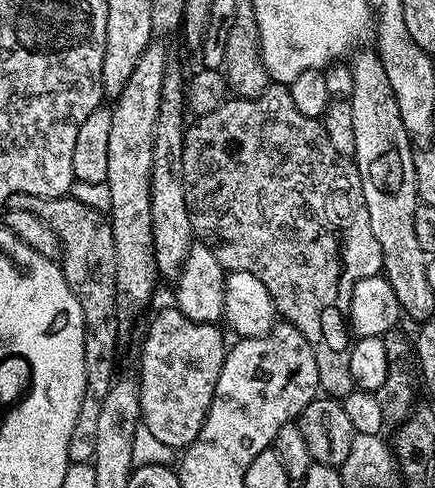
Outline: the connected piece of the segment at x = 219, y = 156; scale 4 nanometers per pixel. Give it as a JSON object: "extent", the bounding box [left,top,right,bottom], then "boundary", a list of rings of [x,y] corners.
{"extent":[183,83,383,398],"boundary":[[[272,83],[257,98],[228,98],[224,100],[217,110],[209,114],[198,117],[194,121],[196,124],[188,123],[183,134],[183,185],[185,186],[185,202],[187,203],[187,213],[191,219],[191,231],[194,239],[203,244],[221,262],[221,266],[227,272],[248,272],[253,274],[269,290],[272,300],[275,302],[278,315],[286,323],[293,325],[309,342],[309,346],[315,355],[317,362],[317,378],[320,389],[328,397],[342,398],[348,396],[350,392],[356,391],[353,382],[353,370],[349,370],[349,351],[334,348],[327,341],[327,332],[323,329],[323,315],[330,308],[346,305],[351,299],[351,291],[361,278],[378,276],[383,270],[383,255],[381,246],[377,246],[377,238],[373,238],[373,226],[369,226],[369,210],[365,206],[365,194],[361,186],[361,174],[357,170],[354,159],[349,156],[337,154],[333,142],[325,134],[322,123],[319,120],[309,118],[293,106],[293,98],[288,85]]]}

